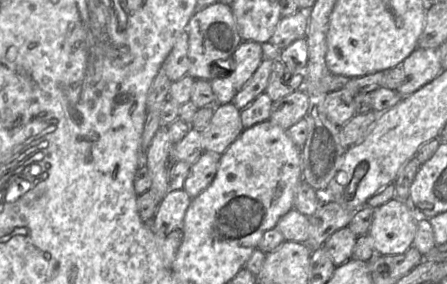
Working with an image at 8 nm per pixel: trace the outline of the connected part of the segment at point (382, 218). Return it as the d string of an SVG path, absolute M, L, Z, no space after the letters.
M393 198L375 208L369 234L374 240L376 255L397 255L406 252L412 245L417 231L418 215L407 201Z

